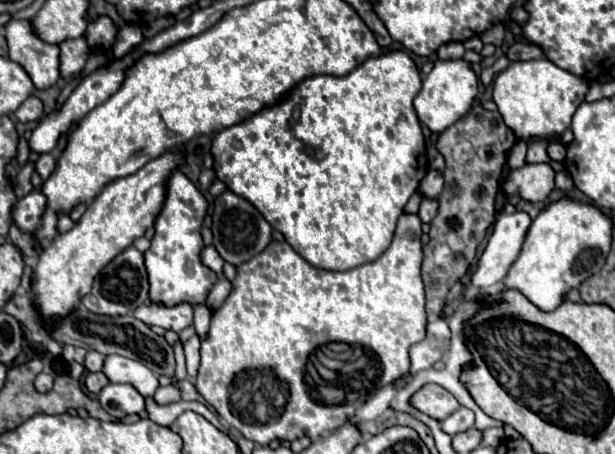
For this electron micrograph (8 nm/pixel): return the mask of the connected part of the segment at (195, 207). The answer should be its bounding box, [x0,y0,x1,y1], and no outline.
[143,172,219,304]

